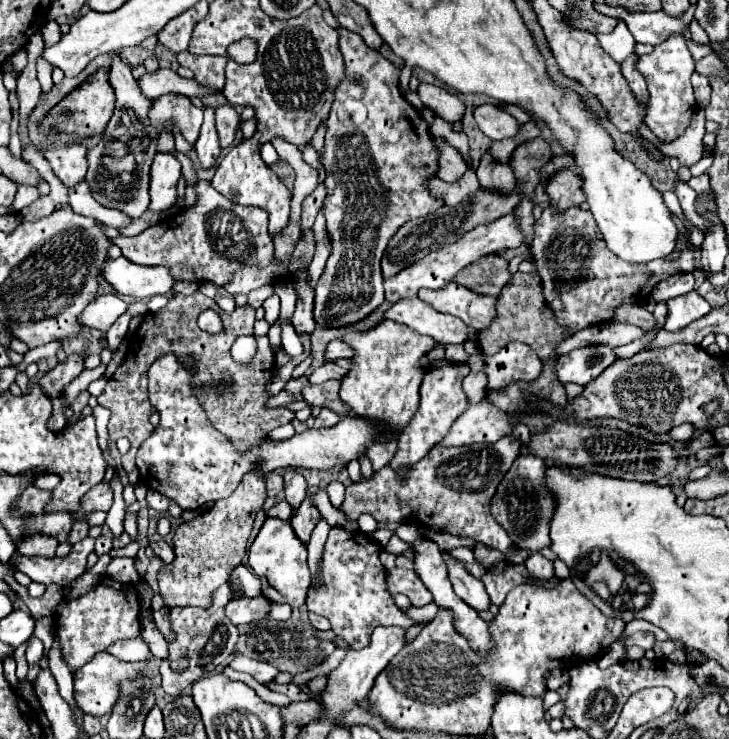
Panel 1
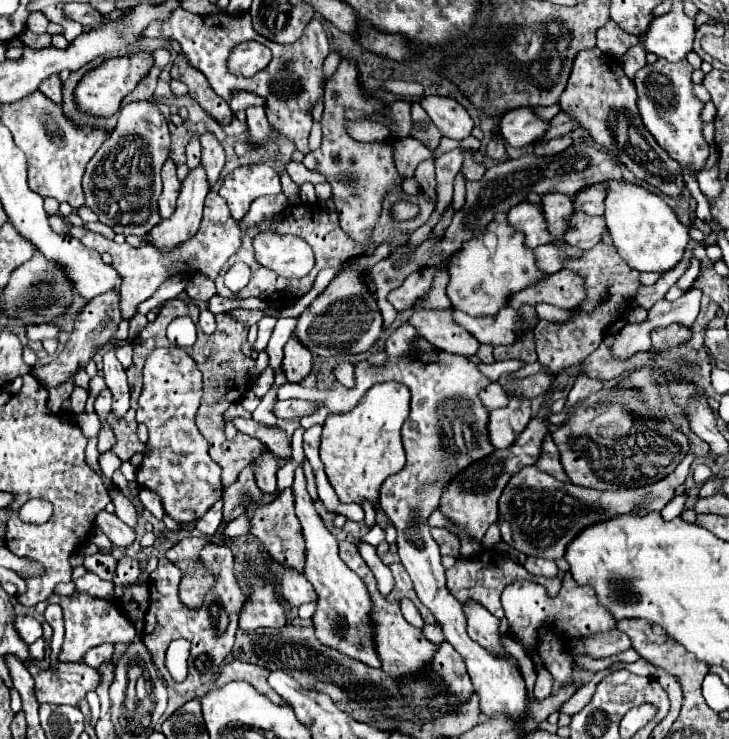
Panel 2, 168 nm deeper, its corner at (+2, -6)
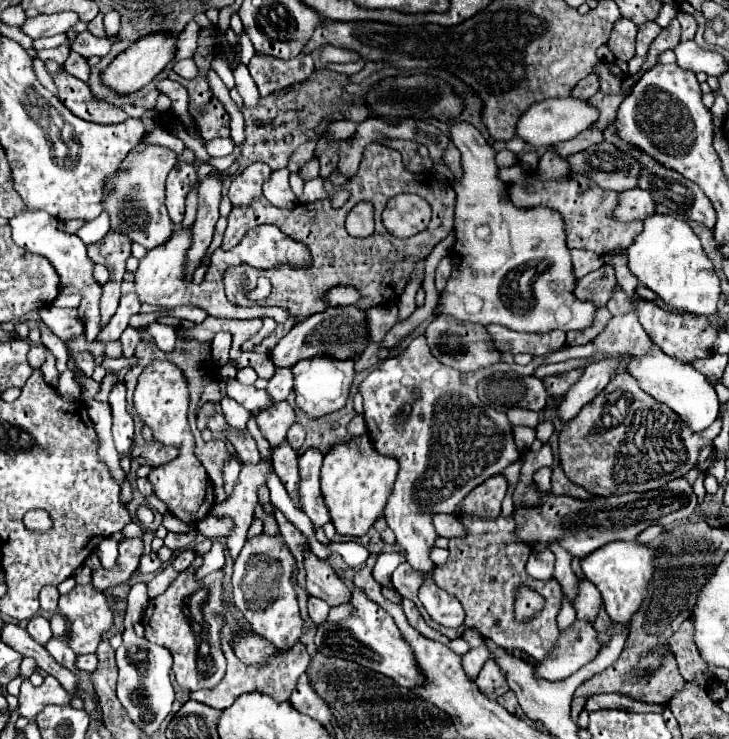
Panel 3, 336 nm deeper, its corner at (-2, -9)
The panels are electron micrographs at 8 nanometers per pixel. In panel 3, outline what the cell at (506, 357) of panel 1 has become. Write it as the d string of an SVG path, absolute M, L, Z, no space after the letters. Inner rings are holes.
M514 426L514 438L516 438L518 450L520 450L520 452L526 452L526 450L532 446L532 442L534 442L536 434L534 434L534 430L532 430L532 428Z

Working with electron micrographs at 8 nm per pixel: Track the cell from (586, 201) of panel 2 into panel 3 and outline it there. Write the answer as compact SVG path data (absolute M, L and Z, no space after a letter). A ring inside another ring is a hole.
M632 188L618 194L618 208L616 208L616 220L620 222L632 222L632 220L644 220L646 216L656 212L656 204L650 196L650 192Z

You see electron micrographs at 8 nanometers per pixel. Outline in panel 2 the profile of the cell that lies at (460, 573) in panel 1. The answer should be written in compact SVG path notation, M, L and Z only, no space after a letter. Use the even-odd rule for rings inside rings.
M466 601L462 607L468 619L468 635L482 647L504 655L506 651L498 639L498 619L484 605L478 605L478 601Z

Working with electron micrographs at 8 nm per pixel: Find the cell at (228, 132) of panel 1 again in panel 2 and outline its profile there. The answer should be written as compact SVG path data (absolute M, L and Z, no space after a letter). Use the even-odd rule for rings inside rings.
M210 131L202 133L200 141L202 141L202 165L204 165L204 169L208 173L208 181L212 185L218 179L218 175L220 175L220 171L224 167L226 153L224 153L222 143Z

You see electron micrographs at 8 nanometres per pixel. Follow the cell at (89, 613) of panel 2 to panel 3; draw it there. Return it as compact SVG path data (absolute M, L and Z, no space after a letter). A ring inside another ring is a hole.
M78 584L72 592L60 596L58 610L62 612L62 616L68 618L68 624L70 624L70 648L76 654L96 652L96 646L102 640L102 634L110 630L112 620L114 620L104 594L100 590L94 590L92 584L84 584L84 586Z

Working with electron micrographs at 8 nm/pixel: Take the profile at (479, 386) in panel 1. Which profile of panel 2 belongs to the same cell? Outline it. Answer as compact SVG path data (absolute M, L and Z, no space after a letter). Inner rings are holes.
M494 381L488 385L488 389L480 389L480 401L488 407L488 409L494 409L494 407L504 407L508 403L506 399L506 393L504 389Z

